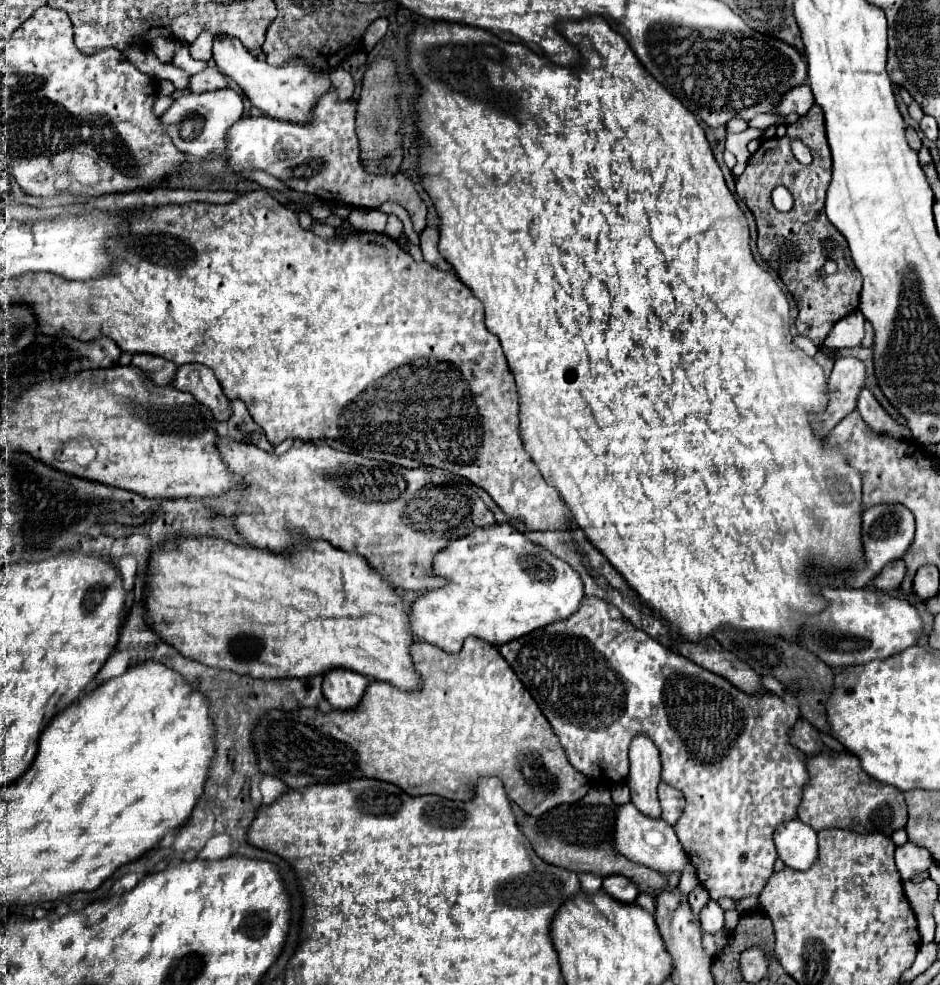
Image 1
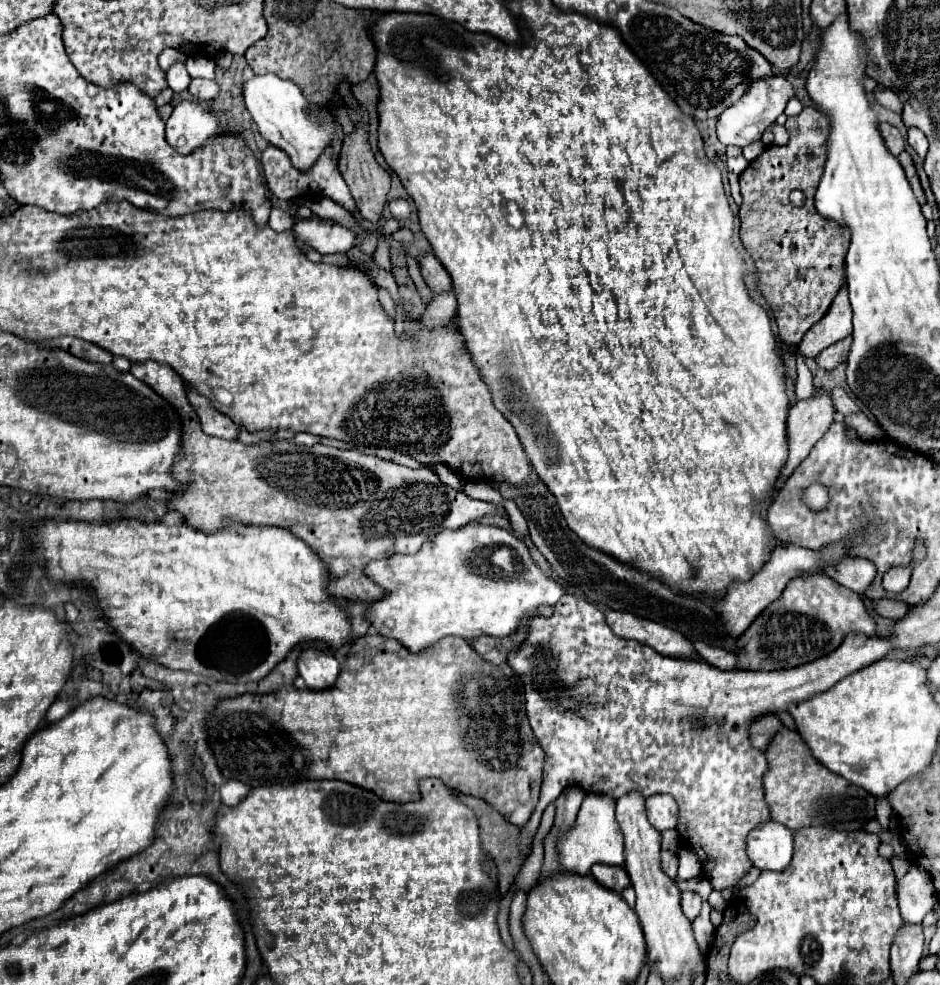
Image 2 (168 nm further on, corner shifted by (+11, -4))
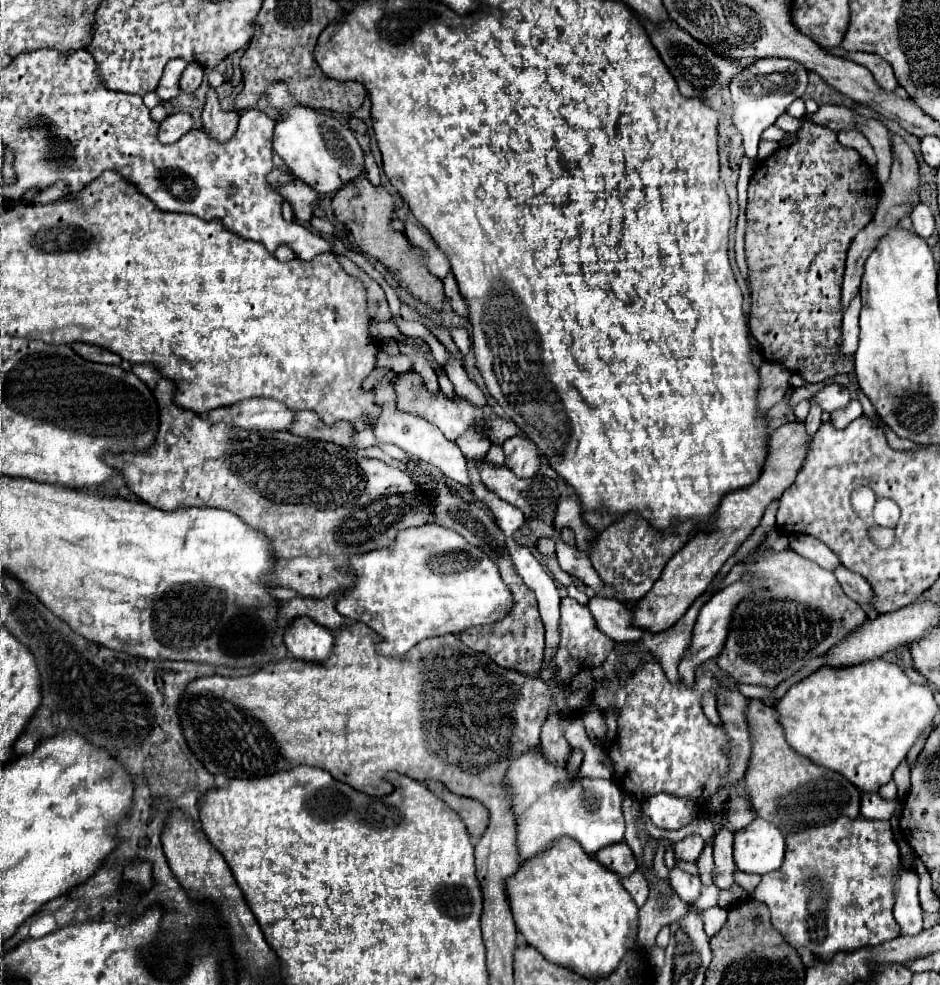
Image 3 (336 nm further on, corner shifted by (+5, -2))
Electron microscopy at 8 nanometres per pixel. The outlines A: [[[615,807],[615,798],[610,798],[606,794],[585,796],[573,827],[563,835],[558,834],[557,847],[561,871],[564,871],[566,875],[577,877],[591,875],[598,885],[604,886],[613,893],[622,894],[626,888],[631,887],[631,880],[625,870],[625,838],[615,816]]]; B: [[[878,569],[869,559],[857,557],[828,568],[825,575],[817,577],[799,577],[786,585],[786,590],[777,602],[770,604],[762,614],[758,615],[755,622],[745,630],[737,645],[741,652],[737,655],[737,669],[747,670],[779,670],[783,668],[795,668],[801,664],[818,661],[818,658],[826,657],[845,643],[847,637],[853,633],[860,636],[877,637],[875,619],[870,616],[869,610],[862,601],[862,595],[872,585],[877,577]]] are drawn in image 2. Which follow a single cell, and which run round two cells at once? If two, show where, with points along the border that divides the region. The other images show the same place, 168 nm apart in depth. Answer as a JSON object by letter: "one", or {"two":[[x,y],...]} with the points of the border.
{"A":{"two":[[624,867],[620,865],[596,864],[590,870],[591,874]]},"B":{"two":[[826,575],[844,586],[861,596]]}}

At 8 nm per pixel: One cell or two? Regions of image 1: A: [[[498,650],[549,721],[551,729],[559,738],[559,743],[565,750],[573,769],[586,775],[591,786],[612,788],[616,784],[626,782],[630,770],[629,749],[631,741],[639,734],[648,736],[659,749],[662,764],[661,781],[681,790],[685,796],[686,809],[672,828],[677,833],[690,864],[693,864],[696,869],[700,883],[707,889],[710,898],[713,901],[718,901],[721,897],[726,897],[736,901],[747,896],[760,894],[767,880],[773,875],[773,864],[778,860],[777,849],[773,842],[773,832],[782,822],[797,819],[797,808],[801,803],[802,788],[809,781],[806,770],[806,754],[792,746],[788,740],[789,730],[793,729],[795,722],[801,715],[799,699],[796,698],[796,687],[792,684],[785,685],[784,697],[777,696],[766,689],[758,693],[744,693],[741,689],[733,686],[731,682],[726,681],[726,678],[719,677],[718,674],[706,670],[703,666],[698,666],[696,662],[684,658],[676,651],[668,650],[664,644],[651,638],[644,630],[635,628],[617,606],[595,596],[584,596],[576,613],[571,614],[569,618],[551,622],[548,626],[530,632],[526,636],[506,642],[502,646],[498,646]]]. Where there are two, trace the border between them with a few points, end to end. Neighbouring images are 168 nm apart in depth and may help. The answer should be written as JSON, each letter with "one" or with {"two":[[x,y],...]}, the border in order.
{"A":"one"}

